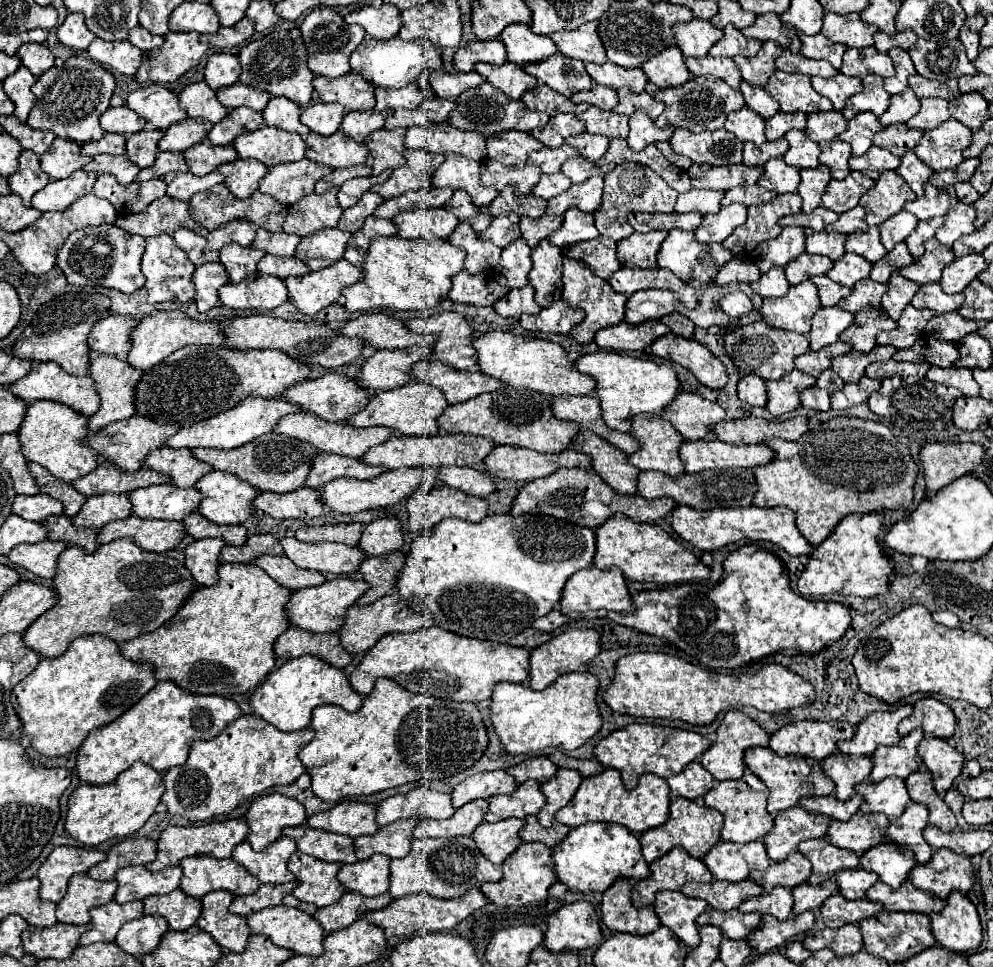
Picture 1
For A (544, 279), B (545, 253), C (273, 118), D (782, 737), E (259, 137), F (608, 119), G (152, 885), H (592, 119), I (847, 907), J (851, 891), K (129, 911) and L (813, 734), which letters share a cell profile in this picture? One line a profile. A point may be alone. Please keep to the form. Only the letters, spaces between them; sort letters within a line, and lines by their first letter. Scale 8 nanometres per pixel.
A B
C
D L
E
F H
G
I
J
K

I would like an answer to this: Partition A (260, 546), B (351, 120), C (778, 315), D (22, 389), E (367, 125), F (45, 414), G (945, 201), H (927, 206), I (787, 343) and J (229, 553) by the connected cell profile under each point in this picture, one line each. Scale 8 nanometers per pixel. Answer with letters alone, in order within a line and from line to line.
A J
B E
C
D
F
G H
I

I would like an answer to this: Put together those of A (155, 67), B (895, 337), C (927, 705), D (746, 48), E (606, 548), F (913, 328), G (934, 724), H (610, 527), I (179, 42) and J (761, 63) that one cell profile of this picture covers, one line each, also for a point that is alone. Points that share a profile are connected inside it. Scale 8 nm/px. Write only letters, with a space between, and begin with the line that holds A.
A I
B F
C G
D
E H
J

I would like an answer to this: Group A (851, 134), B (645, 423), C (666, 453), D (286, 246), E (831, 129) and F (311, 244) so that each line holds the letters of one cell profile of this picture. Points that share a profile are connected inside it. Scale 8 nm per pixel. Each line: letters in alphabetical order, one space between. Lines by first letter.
A
B C
D
E
F

